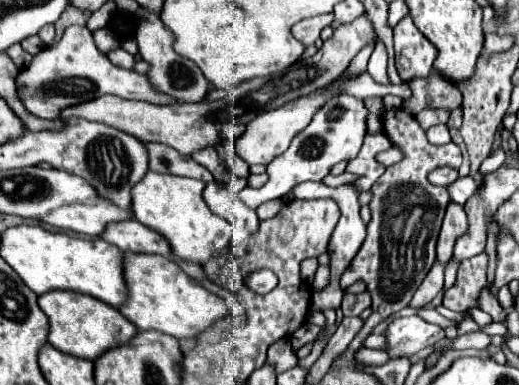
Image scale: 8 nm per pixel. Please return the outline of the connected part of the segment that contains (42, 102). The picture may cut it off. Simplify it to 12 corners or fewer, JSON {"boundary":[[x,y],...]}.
{"boundary":[[87,27],[19,71],[17,95],[41,119],[101,95],[175,103],[147,75],[113,65]]}

